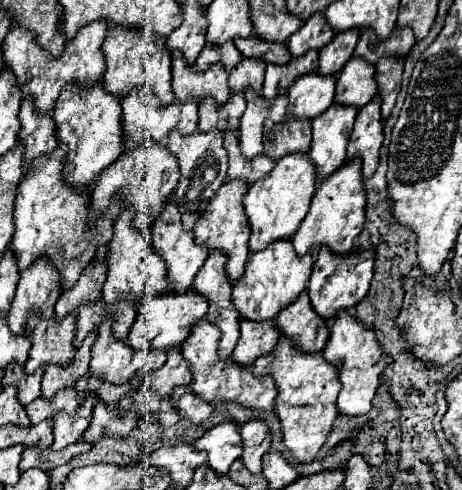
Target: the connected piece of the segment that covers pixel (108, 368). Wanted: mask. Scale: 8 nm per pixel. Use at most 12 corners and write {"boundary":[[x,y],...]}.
{"boundary":[[97,330],[91,376],[123,384],[145,368],[145,354]]}

